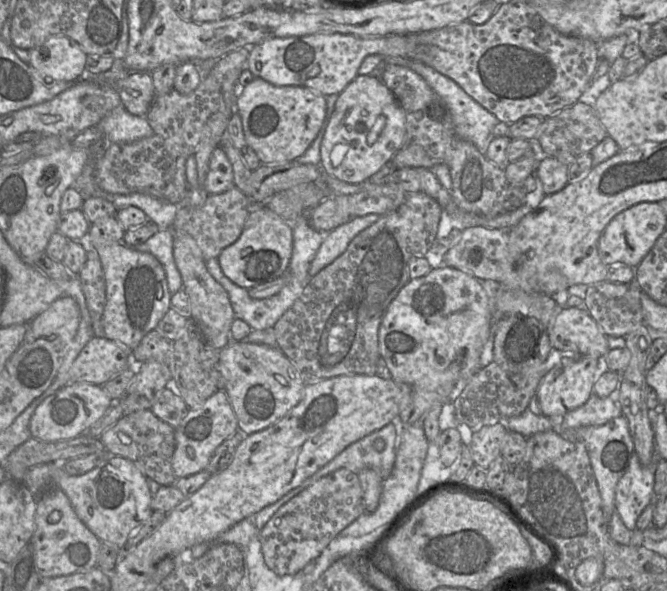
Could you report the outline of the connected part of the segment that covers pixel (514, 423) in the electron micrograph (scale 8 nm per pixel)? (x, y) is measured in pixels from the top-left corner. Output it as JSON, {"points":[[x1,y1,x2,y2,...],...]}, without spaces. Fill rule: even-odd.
{"points":[[536,396,531,399,527,410,522,414,502,419,496,424,501,424,508,431,520,433,525,437,549,430,559,432,560,427,559,418,549,418,542,413]]}

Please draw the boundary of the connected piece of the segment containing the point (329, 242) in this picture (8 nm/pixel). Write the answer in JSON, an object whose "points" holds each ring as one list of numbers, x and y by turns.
{"points":[[378,214,351,218,346,223,329,231,325,235,323,242,310,264,310,278,344,253,351,240,361,231,375,223,379,218,380,215]]}

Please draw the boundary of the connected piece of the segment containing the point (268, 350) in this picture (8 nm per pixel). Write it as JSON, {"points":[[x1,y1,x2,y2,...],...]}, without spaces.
{"points":[[231,341,219,350,219,361,226,367,228,381,224,388,238,420,238,431,247,435,264,430,284,417,302,399,306,383,277,346,245,341]]}

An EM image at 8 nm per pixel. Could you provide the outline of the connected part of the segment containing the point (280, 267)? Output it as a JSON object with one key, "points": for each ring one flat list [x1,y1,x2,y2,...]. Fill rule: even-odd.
{"points":[[251,203,240,237,217,257,224,275,236,285,250,289,285,274,293,249,292,224,265,207]]}

